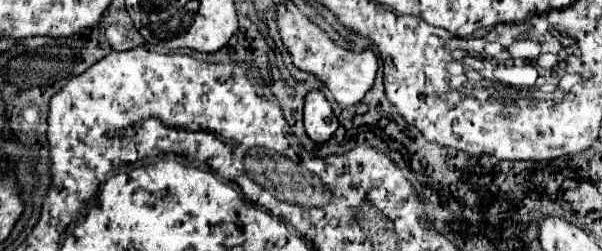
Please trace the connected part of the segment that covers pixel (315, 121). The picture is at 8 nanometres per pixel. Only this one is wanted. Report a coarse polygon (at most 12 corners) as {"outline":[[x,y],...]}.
{"outline":[[323,92],[305,98],[305,132],[323,144],[339,122]]}

